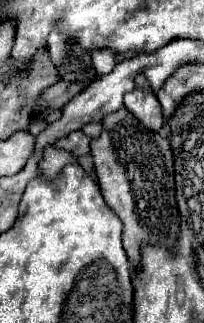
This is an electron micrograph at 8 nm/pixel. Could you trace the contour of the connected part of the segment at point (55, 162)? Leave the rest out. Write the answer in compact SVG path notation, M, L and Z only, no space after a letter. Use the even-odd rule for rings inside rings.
M46 147L44 159L40 161L40 173L50 179L50 177L58 175L64 165L74 163L74 161L76 161L76 157L68 155L68 151L56 151L54 147Z

